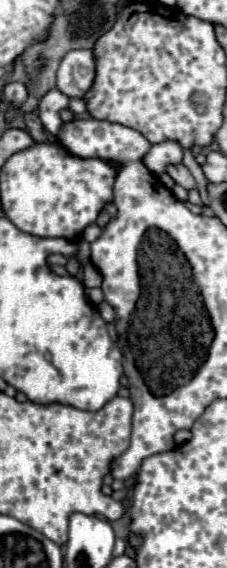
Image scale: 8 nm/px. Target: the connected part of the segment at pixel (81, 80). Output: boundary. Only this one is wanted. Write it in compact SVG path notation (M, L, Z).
M91 49L69 51L57 71L57 89L67 97L83 99L95 79L95 59Z

